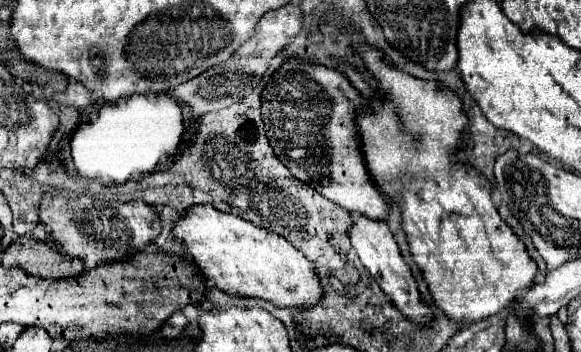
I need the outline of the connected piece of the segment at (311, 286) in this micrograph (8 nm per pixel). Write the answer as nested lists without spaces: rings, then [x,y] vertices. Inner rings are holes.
[[[197,205],[177,221],[173,235],[185,245],[187,253],[203,271],[207,285],[215,285],[231,297],[255,297],[275,307],[291,309],[309,309],[323,297],[323,285],[319,283],[313,261],[291,247],[281,235],[261,229],[241,217],[221,213],[211,205]]]

